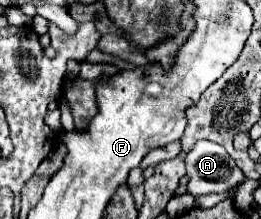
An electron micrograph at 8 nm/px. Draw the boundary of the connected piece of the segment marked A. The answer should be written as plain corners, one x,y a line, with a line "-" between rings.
197,141
195,147
185,157
185,167
187,167
187,177
189,177
187,191
191,195
193,193
225,193
233,187
239,187
245,181
245,175
229,157
225,147
211,141

